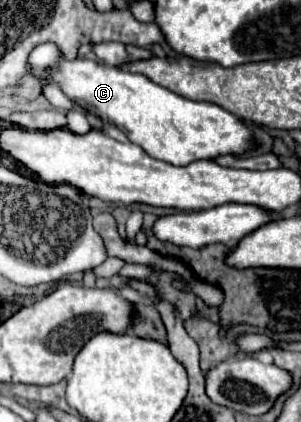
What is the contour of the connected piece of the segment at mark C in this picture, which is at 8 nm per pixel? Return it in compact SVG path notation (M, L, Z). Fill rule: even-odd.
M54 42L34 46L28 56L28 66L34 78L56 84L88 114L120 128L130 142L142 146L158 160L170 160L170 164L190 164L190 160L198 158L212 160L220 154L242 154L252 144L252 132L248 126L224 108L178 96L142 74L106 66L88 58L68 60Z

